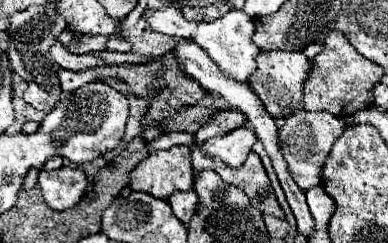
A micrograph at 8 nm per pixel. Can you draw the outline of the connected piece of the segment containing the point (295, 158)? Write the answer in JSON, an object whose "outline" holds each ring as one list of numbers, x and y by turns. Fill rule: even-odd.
{"outline":[[300,110,286,118,286,124,280,128,280,146,282,146,284,158,288,162,290,174,302,190,308,190,308,188,314,188,320,184,322,168,324,168,324,162,332,150,332,144,344,132,346,126,348,126,346,120,342,120,334,114,328,114,328,112]]}

